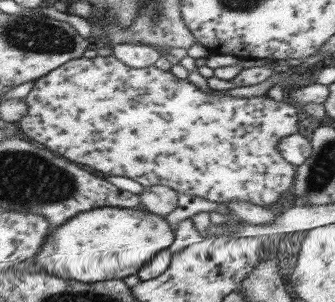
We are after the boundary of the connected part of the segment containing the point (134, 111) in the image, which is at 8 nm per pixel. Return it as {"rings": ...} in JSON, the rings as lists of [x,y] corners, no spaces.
{"rings":[[[95,56],[93,59],[73,59],[49,71],[43,77],[32,82],[33,87],[24,98],[26,113],[17,122],[17,129],[21,135],[37,143],[42,143],[51,151],[57,151],[61,156],[77,164],[92,167],[106,176],[128,177],[143,187],[163,185],[178,194],[203,198],[216,204],[225,204],[229,201],[245,201],[251,205],[266,207],[277,203],[286,189],[291,185],[295,173],[295,166],[283,159],[276,150],[276,145],[283,137],[298,133],[297,113],[299,110],[291,107],[284,101],[273,101],[266,95],[249,97],[249,99],[202,93],[186,80],[176,79],[170,72],[161,71],[154,66],[133,69],[127,67],[113,56]]]}

